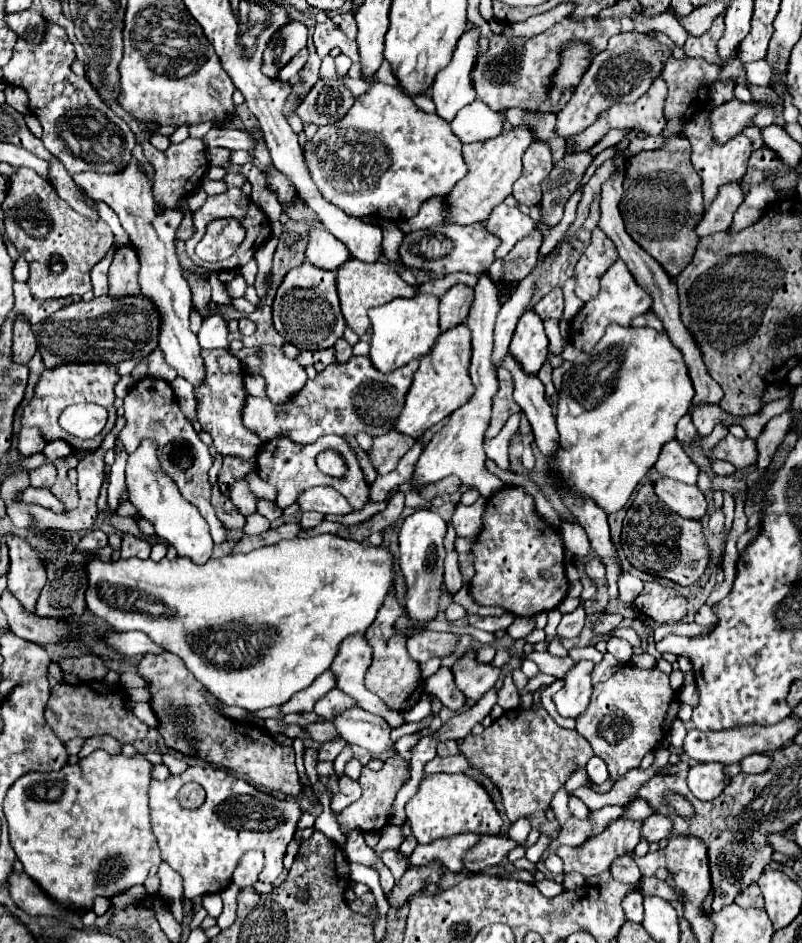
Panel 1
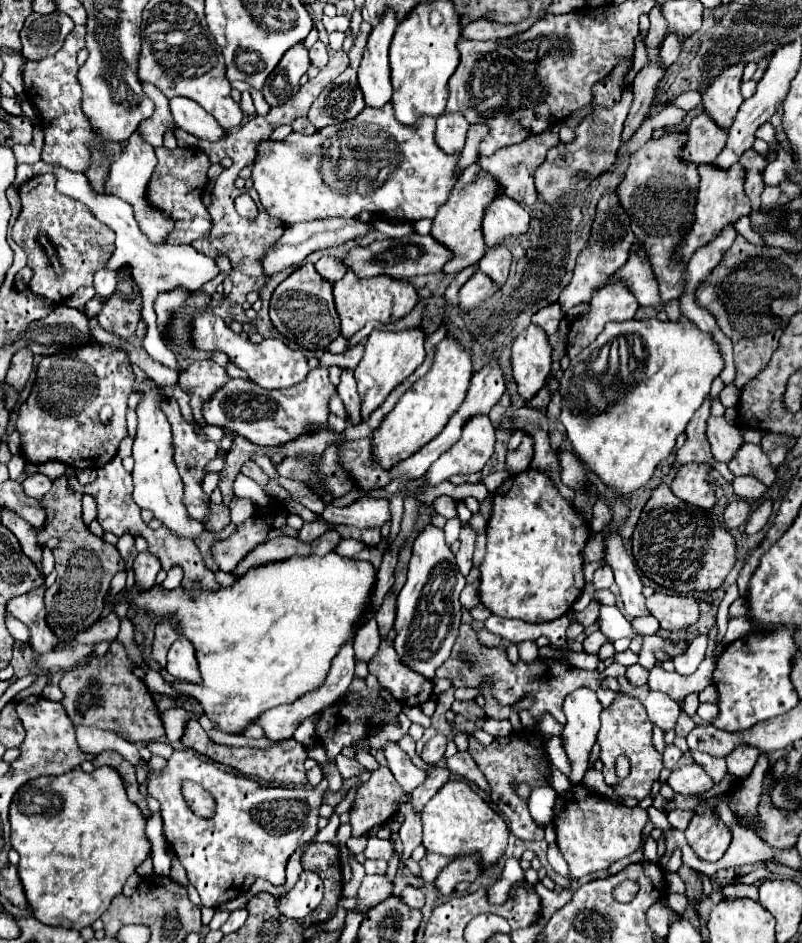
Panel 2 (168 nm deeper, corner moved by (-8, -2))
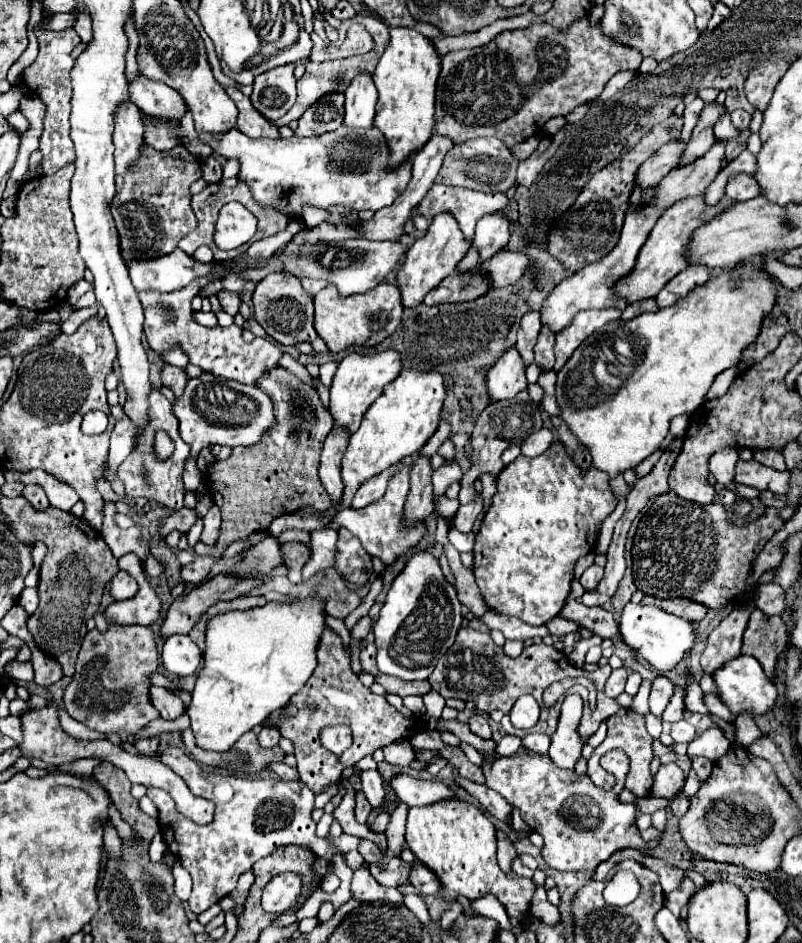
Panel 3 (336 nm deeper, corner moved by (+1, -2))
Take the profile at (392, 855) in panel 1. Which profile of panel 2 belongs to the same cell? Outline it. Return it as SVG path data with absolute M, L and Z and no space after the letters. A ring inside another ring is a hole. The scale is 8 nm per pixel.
M369 838L367 848L365 848L365 856L367 858L383 858L383 860L391 860L397 856L397 850L393 848L391 840L381 840L381 838Z

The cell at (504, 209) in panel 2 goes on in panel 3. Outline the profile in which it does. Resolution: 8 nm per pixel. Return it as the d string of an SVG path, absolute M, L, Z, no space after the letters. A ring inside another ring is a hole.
M434 184L428 194L420 200L418 212L432 222L434 216L448 212L456 218L462 234L472 238L476 222L484 214L492 214L496 210L504 210L508 206L508 198L502 192L478 192L466 188L452 188L444 184Z

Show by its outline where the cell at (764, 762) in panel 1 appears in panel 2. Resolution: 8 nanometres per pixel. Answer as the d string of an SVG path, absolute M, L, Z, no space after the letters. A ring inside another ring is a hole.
M741 746L741 750L733 750L733 754L729 754L729 758L725 758L729 772L735 774L737 778L749 776L753 766L757 764L759 754L761 752L757 748L751 748L751 746Z

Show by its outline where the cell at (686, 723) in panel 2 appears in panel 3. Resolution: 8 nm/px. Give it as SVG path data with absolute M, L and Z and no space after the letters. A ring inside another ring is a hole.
M682 688L674 690L674 696L670 700L670 704L666 706L666 710L662 712L662 720L664 722L678 722L684 720L684 698L682 698Z

